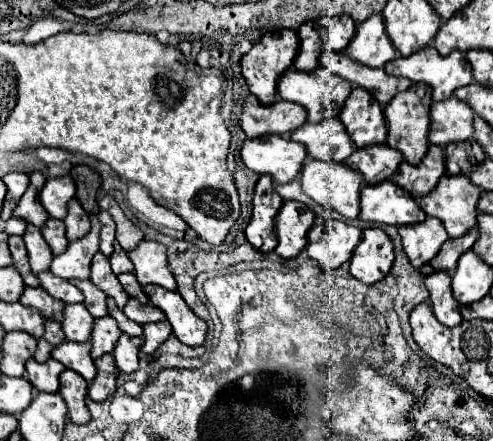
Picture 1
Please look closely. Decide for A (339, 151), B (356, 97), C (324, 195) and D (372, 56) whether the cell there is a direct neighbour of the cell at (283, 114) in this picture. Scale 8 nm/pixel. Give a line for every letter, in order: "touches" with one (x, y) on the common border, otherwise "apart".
A: touches (298, 127)
B: apart
C: apart
D: apart

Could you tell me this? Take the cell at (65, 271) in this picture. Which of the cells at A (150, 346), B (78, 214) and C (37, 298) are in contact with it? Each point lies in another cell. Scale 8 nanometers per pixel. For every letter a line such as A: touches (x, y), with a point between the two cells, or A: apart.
A: apart
B: touches (86, 233)
C: apart

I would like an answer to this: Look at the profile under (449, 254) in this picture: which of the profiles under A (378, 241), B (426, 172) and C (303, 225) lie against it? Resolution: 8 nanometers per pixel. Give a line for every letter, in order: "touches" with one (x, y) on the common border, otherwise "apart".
A: apart
B: apart
C: apart

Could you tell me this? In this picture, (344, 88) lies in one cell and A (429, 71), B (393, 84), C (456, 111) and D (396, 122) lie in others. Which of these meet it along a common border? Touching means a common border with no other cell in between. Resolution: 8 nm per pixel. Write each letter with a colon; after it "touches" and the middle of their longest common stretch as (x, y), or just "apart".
A: apart
B: touches (340, 76)
C: apart
D: apart

